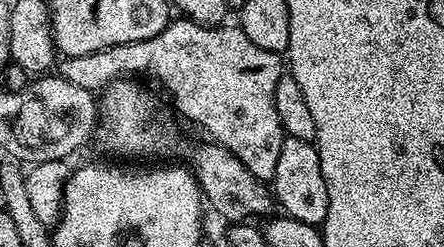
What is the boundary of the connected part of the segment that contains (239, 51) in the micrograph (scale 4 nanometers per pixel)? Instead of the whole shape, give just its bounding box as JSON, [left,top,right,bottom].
[58,19,285,183]

